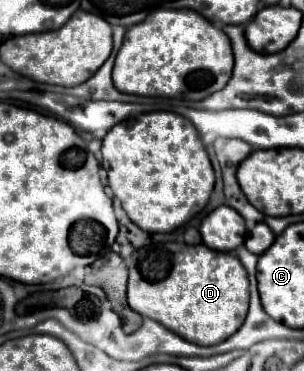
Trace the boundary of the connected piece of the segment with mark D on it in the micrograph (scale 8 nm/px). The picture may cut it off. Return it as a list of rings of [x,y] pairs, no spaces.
[[[156,243],[136,249],[128,259],[128,305],[144,317],[162,323],[166,329],[178,333],[196,345],[222,343],[234,335],[248,313],[248,271],[232,253],[220,253],[206,245],[186,243]]]

